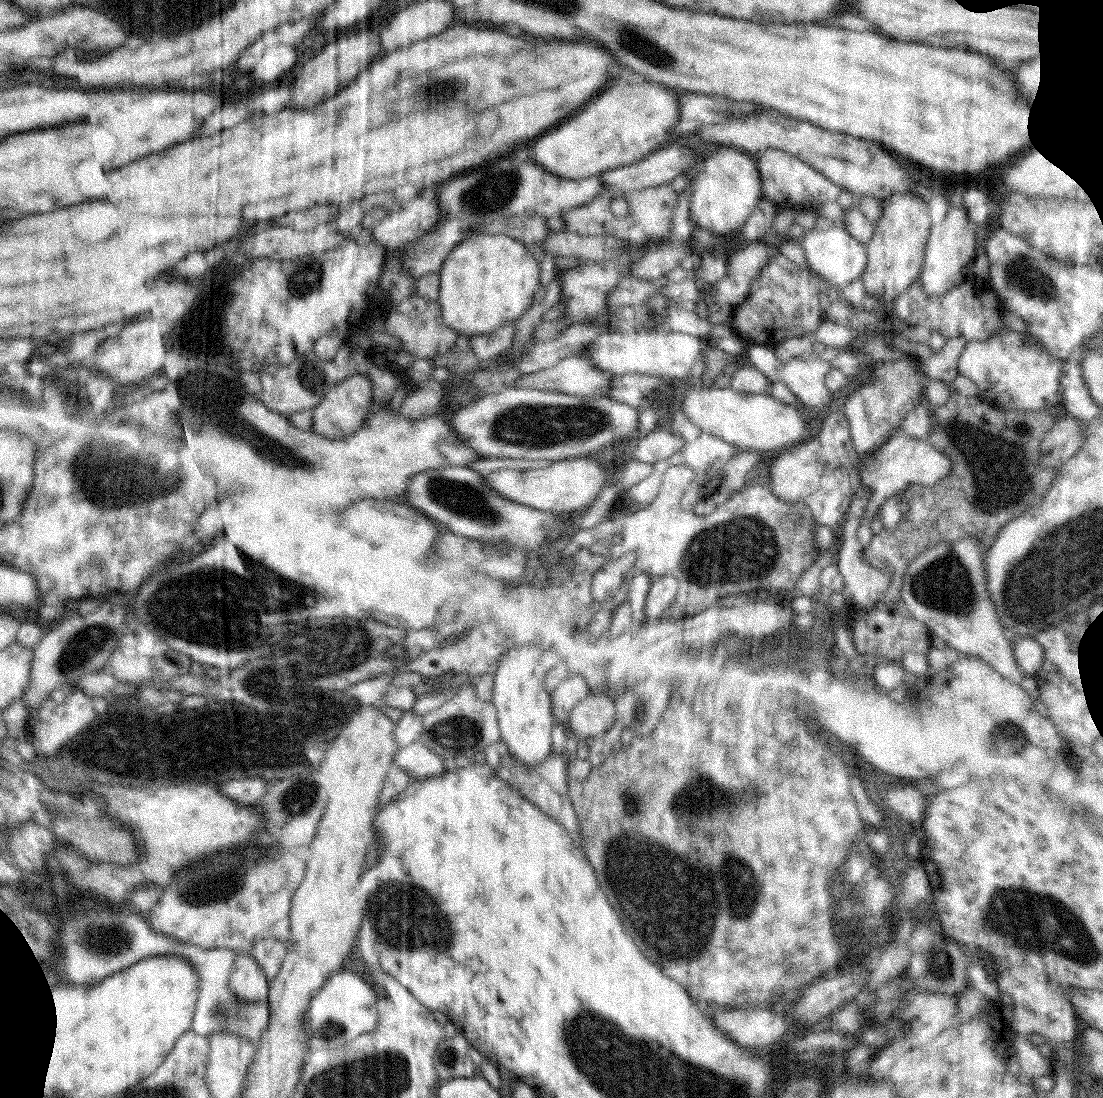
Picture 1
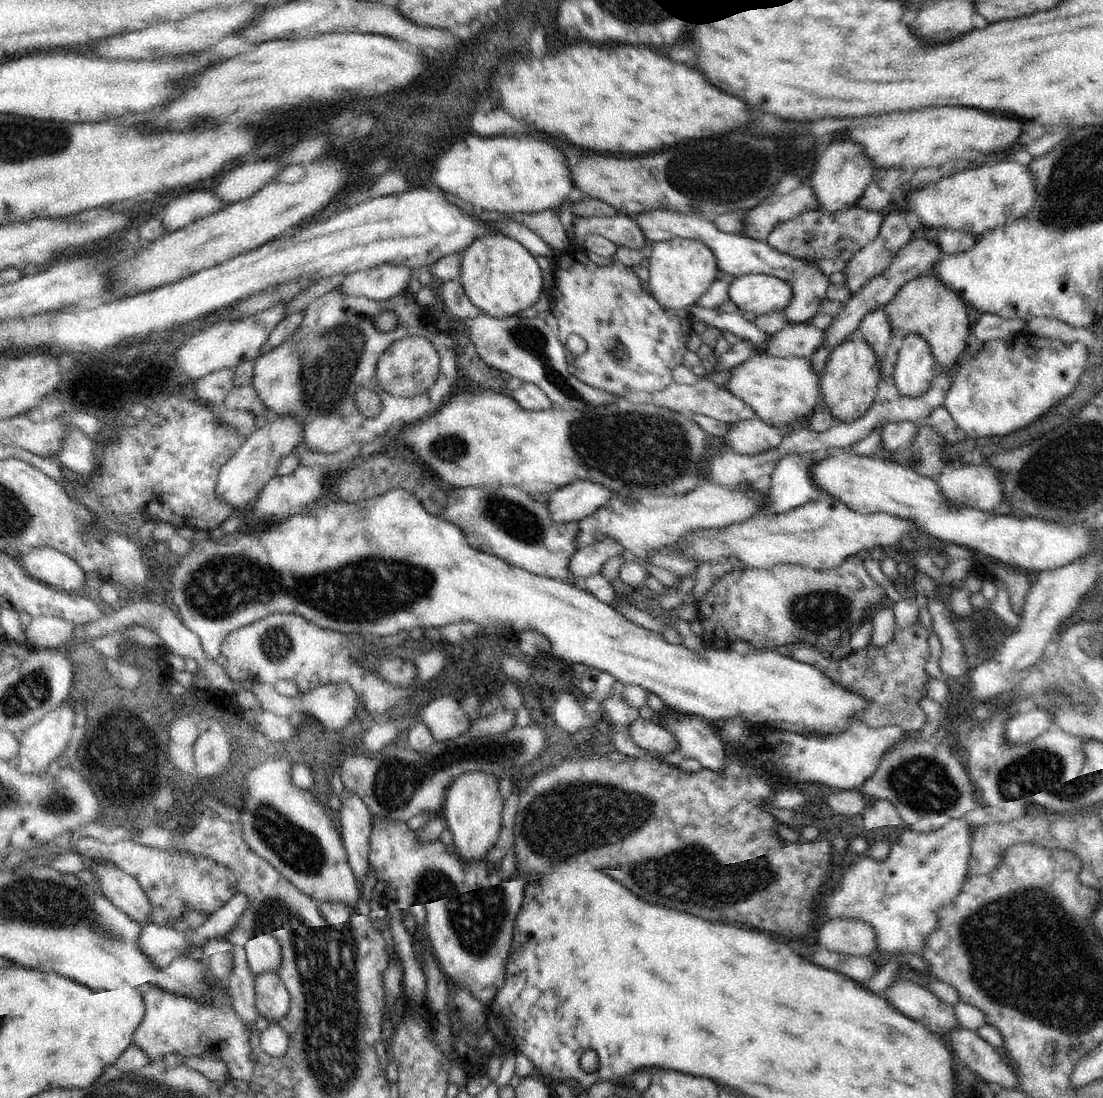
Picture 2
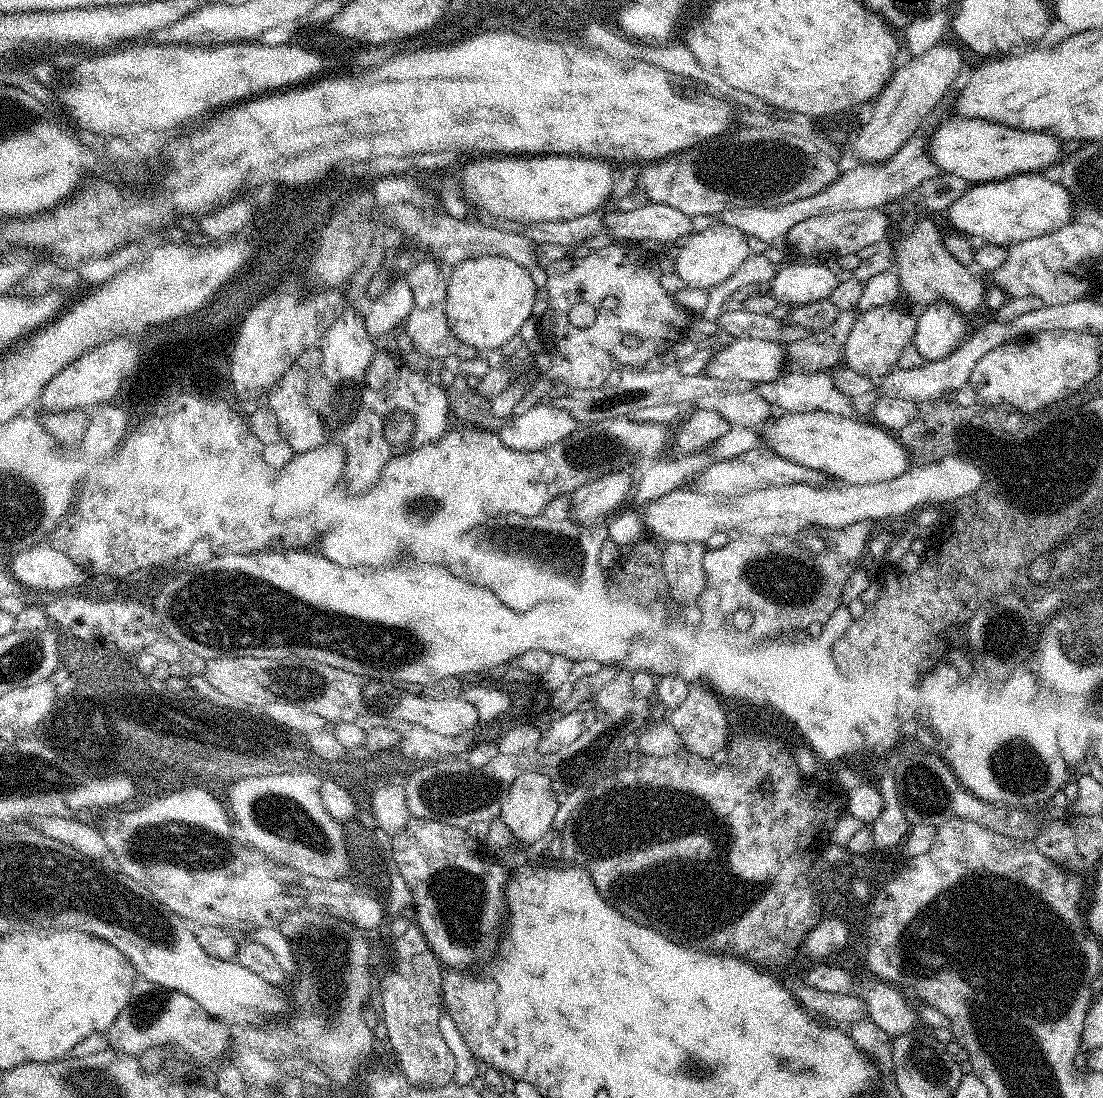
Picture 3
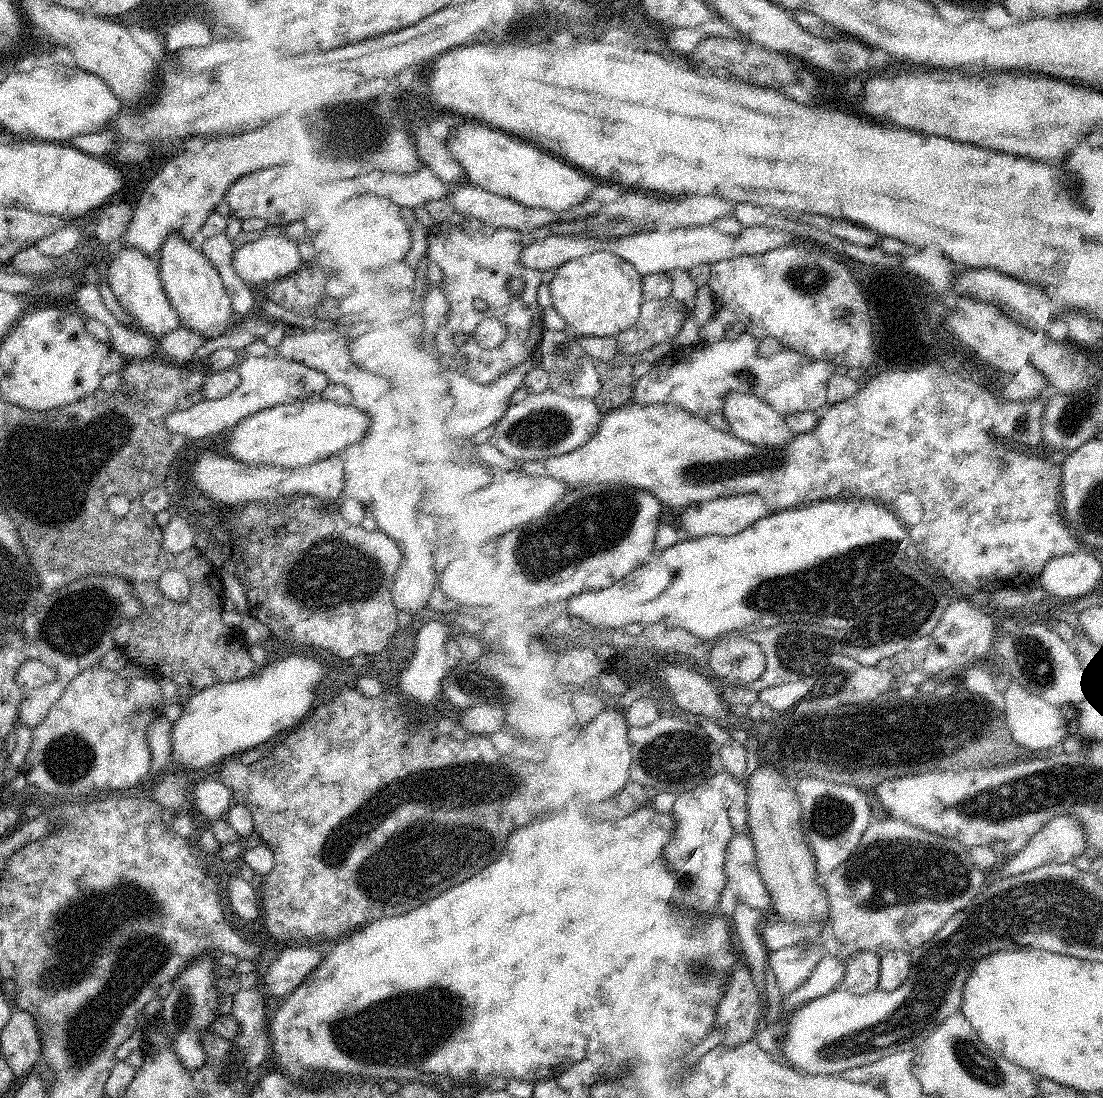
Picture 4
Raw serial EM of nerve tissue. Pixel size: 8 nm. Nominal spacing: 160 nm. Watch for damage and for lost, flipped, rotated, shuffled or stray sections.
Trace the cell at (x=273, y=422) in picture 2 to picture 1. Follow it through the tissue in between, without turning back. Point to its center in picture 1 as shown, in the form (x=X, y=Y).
(x=340, y=414)

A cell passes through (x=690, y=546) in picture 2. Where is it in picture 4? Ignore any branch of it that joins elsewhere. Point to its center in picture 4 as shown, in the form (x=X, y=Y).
(x=511, y=499)

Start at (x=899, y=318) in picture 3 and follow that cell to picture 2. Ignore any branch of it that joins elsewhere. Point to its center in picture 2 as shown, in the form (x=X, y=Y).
(x=850, y=380)

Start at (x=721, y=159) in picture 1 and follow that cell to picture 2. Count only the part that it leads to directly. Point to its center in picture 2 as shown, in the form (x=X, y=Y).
(x=680, y=271)

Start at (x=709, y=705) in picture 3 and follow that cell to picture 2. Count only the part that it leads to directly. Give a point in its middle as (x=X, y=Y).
(x=697, y=741)

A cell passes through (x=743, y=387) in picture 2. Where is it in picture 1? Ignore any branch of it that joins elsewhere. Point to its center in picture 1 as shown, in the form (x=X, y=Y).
(x=672, y=355)

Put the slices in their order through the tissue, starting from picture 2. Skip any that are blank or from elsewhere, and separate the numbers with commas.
2, 3, 4, 1

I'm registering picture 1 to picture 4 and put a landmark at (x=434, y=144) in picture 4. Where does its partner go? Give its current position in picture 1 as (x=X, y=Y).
(x=652, y=120)

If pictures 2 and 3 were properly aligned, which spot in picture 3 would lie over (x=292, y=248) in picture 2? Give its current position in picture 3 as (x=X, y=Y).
(x=288, y=270)

